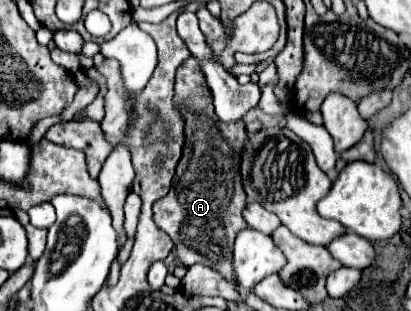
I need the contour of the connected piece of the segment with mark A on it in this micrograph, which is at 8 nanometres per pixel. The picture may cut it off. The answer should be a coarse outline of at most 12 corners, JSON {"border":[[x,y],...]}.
{"border":[[199,61],[176,71],[185,149],[153,221],[185,267],[233,281],[243,121],[221,125]]}

